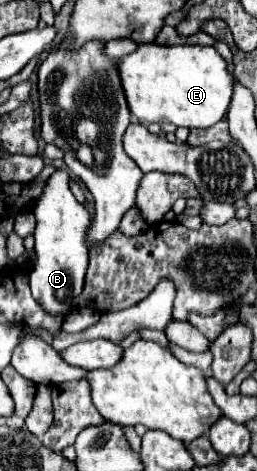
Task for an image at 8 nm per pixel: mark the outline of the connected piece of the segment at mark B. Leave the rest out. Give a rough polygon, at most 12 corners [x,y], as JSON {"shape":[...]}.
{"shape":[[56,169],[34,201],[34,299],[70,313],[92,217]]}

